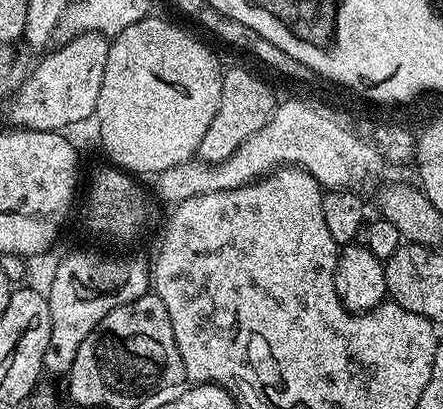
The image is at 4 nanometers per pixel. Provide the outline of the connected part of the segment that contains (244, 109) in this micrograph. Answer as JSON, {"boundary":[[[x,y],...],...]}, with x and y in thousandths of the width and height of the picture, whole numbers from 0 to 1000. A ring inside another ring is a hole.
{"boundary":[[[551,166],[512,169],[501,200],[501,249],[492,249],[492,279],[483,279],[483,298],[474,298],[474,318],[456,335],[456,357],[447,357],[442,381],[465,401],[499,401],[519,386],[555,345],[591,318],[600,298],[619,279],[628,235],[596,196],[585,196],[569,176]]]}

